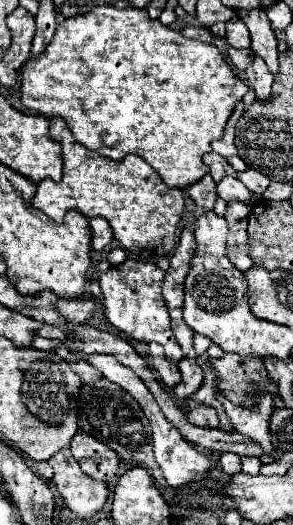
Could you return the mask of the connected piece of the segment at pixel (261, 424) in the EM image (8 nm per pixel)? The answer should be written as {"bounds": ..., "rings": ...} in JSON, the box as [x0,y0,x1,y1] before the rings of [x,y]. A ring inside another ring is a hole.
{"bounds":[218,393,274,455],"rings":[[[270,393],[260,395],[258,405],[254,405],[250,409],[234,405],[228,399],[224,399],[222,395],[218,395],[218,401],[224,405],[230,421],[232,421],[232,425],[238,433],[248,435],[250,439],[254,439],[264,449],[266,455],[270,455],[274,451],[272,441],[270,441],[270,429],[268,429],[268,423],[270,423],[272,411],[274,411]]]}

